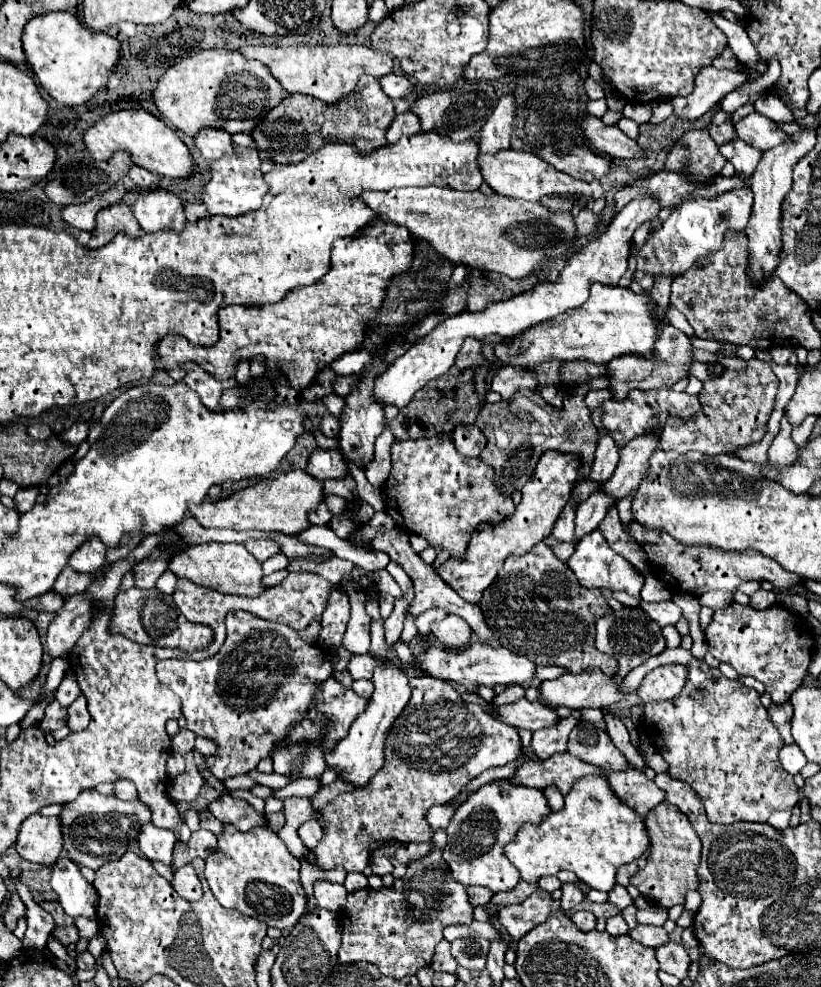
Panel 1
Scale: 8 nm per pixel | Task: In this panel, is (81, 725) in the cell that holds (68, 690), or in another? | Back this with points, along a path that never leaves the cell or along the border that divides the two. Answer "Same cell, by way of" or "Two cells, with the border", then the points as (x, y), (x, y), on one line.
Two cells, with the border (66, 708), (69, 707), (69, 705), (71, 705), (71, 703), (73, 703), (73, 701), (75, 701), (75, 699), (77, 699), (77, 697), (82, 694)

